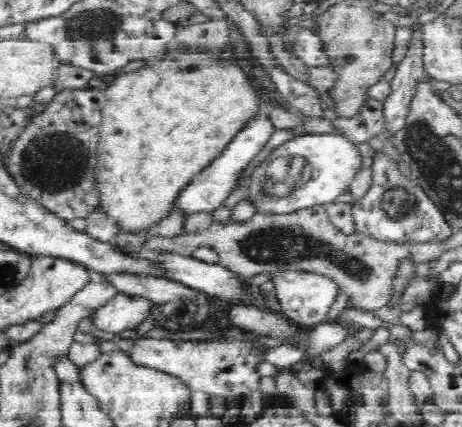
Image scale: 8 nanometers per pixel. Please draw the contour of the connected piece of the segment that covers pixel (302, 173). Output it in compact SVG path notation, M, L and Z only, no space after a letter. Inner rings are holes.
M334 134L306 135L277 147L256 167L255 176L250 176L248 198L258 204L260 212L286 214L312 206L321 208L348 193L362 169L364 157L347 139Z

